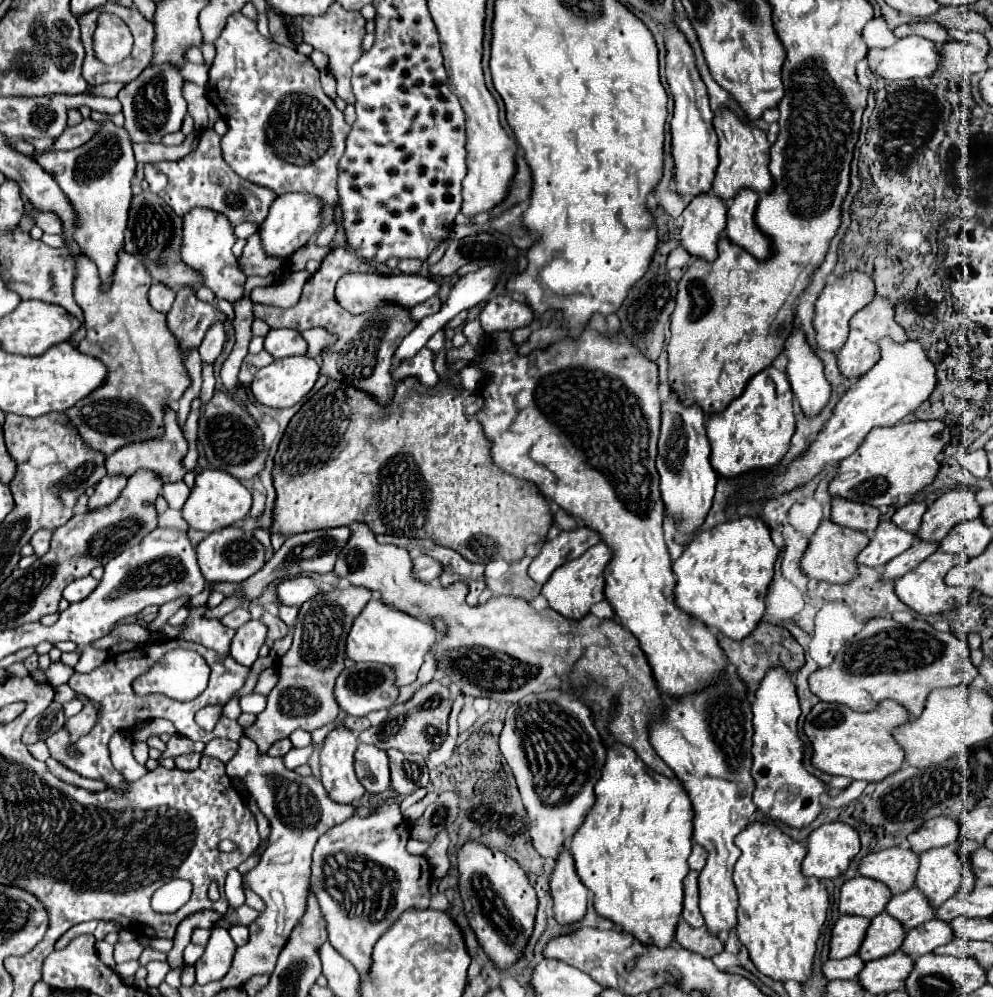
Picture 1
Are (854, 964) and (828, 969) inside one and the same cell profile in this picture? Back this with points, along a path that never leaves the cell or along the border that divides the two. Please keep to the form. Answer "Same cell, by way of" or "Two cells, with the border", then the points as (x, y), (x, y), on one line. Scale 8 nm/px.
Same cell, by way of (843, 973), (830, 970)

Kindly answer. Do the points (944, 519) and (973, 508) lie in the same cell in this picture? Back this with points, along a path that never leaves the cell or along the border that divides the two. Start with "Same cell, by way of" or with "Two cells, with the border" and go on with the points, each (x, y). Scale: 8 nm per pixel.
Same cell, by way of (963, 500)

